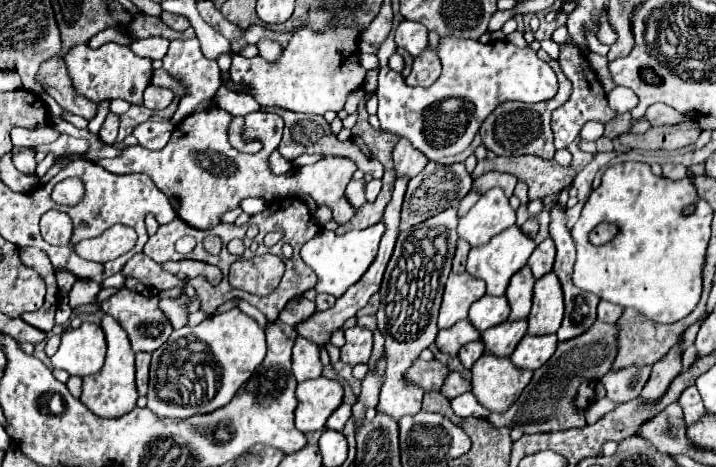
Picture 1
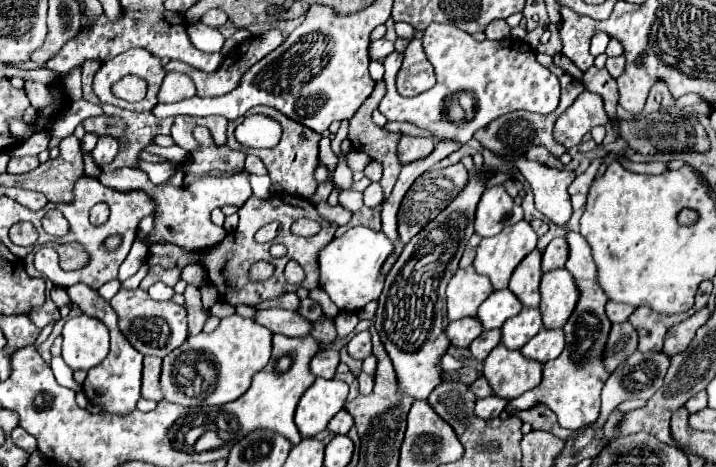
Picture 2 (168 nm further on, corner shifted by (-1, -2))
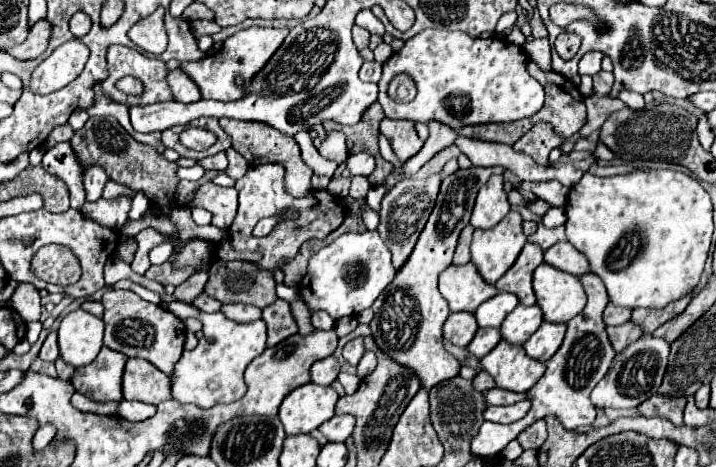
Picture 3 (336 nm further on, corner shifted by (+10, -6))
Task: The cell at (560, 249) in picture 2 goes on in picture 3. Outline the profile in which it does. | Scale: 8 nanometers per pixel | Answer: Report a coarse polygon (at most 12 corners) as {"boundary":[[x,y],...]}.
{"boundary":[[569,242],[545,250],[545,262],[575,276],[589,272],[587,258]]}

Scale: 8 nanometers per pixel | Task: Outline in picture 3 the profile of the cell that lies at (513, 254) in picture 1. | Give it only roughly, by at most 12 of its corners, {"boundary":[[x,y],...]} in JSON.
{"boundary":[[511,210],[495,228],[475,230],[471,262],[495,284],[525,242]]}

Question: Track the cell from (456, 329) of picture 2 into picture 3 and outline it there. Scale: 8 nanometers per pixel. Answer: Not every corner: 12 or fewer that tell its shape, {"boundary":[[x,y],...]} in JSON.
{"boundary":[[469,312],[451,314],[443,338],[467,346],[477,322]]}

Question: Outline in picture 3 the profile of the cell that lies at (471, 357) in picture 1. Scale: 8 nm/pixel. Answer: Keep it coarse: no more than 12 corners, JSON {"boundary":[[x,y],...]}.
{"boundary":[[479,328],[469,352],[483,358],[501,340],[499,328]]}

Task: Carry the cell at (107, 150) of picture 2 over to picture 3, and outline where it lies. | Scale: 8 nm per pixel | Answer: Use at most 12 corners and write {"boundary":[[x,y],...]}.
{"boundary":[[101,166],[85,168],[87,200],[101,198],[107,182]]}

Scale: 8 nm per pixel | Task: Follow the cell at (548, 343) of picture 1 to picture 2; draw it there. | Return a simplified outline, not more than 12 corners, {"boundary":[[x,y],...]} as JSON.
{"boundary":[[542,328],[520,352],[546,364],[564,350],[564,332]]}

